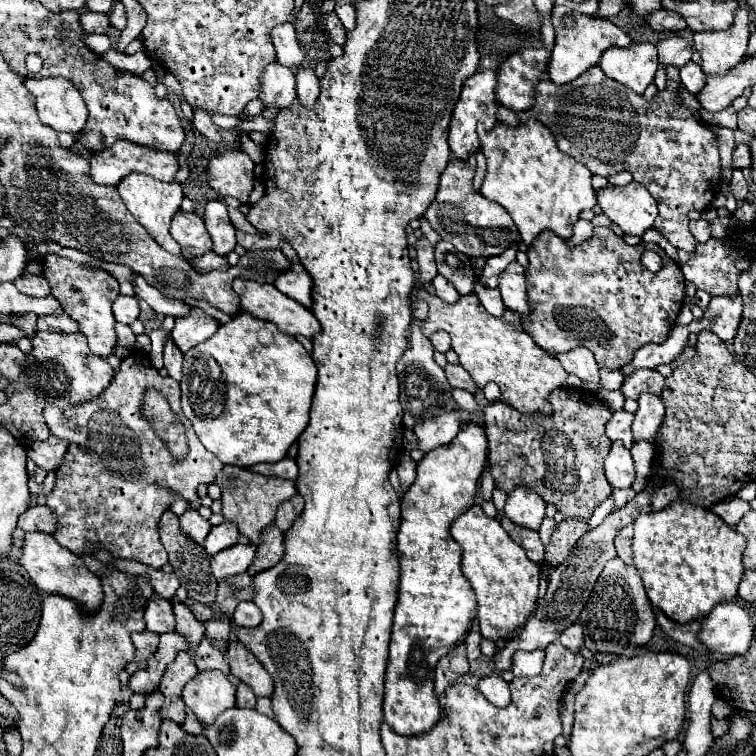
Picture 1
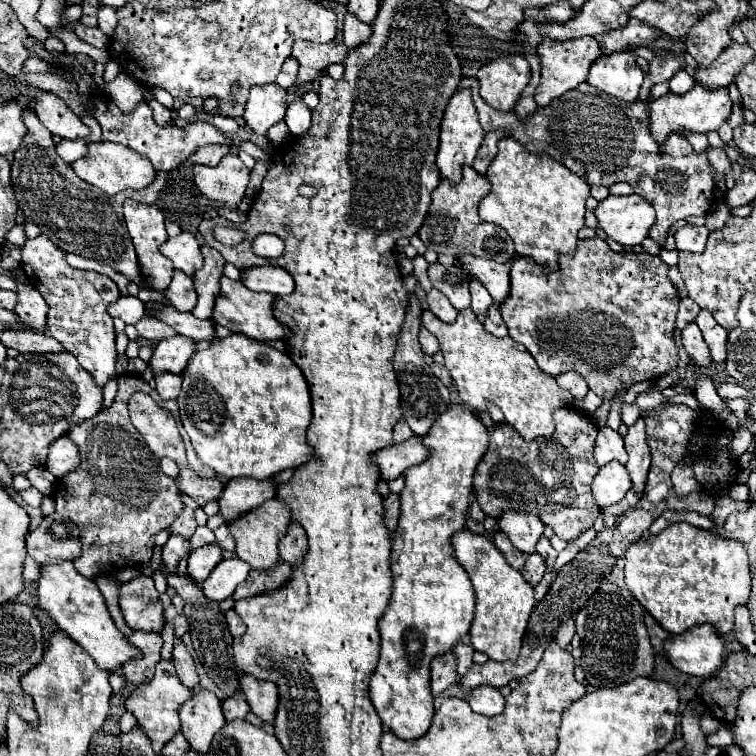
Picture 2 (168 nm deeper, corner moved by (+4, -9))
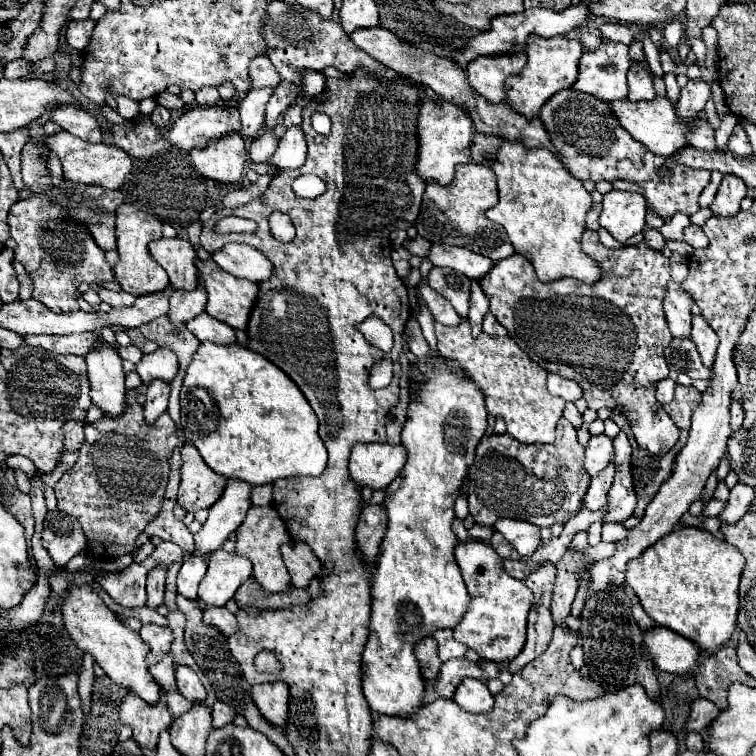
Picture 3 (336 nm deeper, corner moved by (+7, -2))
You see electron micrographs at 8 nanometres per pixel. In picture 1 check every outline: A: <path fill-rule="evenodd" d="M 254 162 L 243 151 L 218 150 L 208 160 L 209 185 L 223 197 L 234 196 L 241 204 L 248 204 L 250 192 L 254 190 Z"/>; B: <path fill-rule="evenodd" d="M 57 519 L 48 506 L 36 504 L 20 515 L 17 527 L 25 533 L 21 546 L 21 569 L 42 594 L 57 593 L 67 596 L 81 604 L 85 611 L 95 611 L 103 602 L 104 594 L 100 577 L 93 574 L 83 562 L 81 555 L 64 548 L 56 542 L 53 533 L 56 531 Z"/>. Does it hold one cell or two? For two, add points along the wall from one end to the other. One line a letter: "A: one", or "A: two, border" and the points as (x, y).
A: one
B: two, border (25, 533), (41, 530), (52, 534)

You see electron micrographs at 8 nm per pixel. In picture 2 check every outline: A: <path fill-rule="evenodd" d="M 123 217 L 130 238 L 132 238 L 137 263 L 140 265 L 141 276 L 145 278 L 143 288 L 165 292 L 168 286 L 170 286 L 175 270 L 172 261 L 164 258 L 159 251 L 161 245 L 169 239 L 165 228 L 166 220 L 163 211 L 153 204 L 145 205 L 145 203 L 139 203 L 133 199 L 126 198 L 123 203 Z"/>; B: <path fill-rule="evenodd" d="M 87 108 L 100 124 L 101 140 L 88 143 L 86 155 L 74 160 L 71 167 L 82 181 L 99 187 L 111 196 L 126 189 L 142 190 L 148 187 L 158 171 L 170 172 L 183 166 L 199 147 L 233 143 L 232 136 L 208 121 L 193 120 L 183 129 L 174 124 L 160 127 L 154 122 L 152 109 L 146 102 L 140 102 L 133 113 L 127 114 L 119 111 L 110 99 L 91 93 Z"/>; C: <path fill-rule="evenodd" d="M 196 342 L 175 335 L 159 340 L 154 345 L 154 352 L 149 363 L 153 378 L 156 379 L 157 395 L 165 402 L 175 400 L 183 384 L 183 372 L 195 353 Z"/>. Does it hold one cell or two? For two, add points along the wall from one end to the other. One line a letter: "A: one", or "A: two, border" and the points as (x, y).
A: one
B: two, border (100, 140), (118, 142), (130, 146), (142, 154), (151, 163), (156, 172)
C: two, border (182, 374), (163, 372), (154, 376)

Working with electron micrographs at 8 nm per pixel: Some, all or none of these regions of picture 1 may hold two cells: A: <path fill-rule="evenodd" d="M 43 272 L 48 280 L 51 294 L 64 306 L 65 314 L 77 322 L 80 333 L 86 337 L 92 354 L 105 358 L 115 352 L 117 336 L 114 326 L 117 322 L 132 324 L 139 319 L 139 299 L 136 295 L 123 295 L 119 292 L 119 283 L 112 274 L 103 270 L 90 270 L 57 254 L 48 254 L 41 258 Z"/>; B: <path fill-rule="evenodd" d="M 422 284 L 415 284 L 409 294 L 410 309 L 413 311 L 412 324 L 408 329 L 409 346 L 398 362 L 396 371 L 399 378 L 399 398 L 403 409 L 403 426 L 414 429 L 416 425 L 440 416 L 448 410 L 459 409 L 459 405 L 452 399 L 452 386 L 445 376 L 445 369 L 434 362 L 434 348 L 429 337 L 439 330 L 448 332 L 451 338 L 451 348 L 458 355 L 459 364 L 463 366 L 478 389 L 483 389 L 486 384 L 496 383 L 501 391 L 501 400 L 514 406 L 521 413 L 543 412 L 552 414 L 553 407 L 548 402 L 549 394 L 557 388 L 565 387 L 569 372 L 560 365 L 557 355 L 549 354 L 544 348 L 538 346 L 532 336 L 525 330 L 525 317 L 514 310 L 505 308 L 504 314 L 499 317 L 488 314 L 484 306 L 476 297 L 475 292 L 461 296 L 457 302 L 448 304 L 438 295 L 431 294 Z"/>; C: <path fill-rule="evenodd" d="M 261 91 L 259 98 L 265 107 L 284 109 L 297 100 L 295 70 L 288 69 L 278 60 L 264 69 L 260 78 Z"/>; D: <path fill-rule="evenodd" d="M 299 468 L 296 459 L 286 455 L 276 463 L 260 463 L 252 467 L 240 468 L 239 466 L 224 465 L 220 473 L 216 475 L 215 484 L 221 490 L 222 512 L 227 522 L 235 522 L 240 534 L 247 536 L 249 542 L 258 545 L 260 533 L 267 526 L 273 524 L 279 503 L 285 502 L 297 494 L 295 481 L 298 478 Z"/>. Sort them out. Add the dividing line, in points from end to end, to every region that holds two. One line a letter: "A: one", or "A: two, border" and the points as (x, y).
A: two, border (120, 294), (111, 306), (113, 317), (117, 321)
B: two, border (413, 310), (421, 300), (426, 305), (427, 314), (418, 324), (422, 332), (428, 337)
C: one
D: two, border (249, 469), (272, 475), (294, 481)

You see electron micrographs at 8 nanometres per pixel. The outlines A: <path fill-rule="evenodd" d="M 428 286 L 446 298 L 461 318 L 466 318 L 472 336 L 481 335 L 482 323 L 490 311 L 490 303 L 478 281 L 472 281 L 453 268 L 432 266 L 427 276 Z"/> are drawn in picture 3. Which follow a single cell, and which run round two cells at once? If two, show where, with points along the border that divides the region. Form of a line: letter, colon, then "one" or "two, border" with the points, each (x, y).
A: two, border (472, 281), (469, 287), (469, 307), (466, 317)

